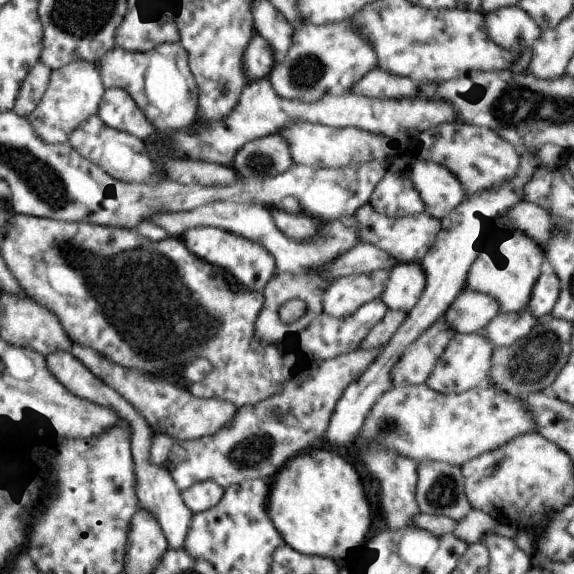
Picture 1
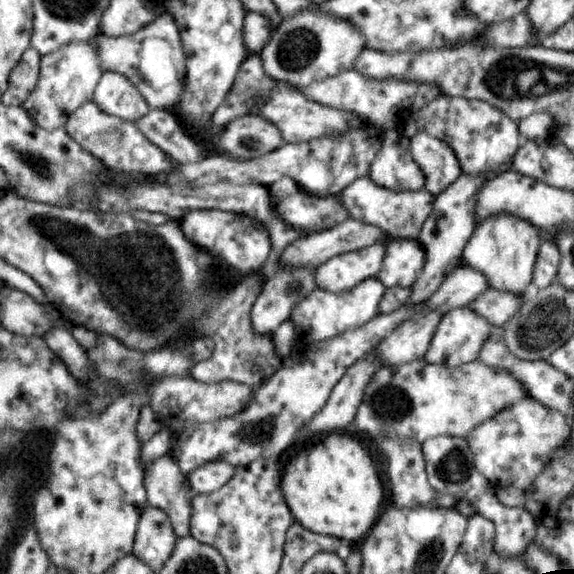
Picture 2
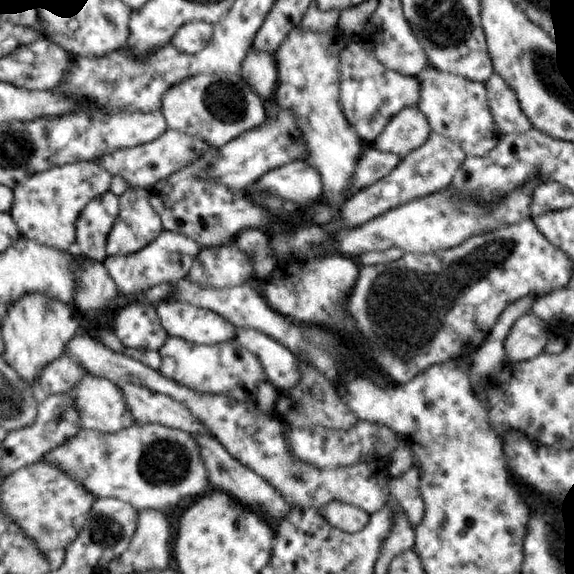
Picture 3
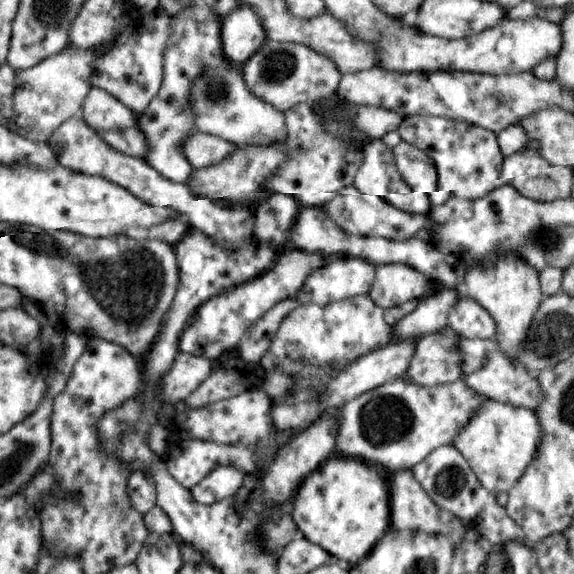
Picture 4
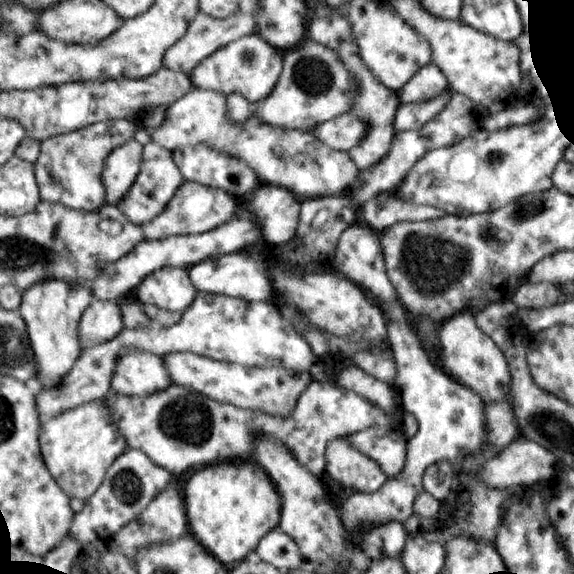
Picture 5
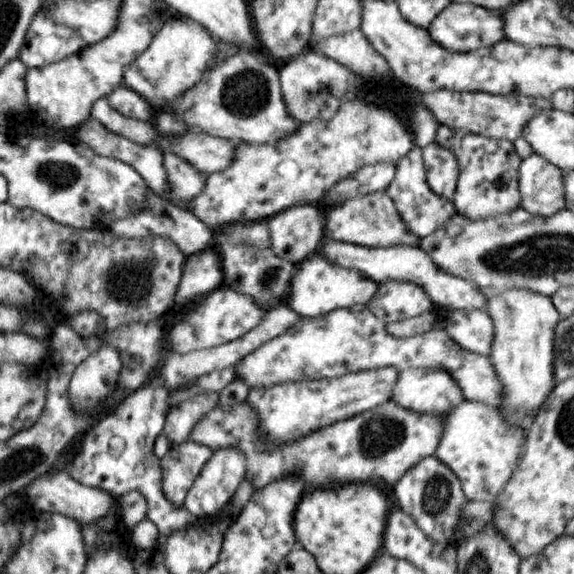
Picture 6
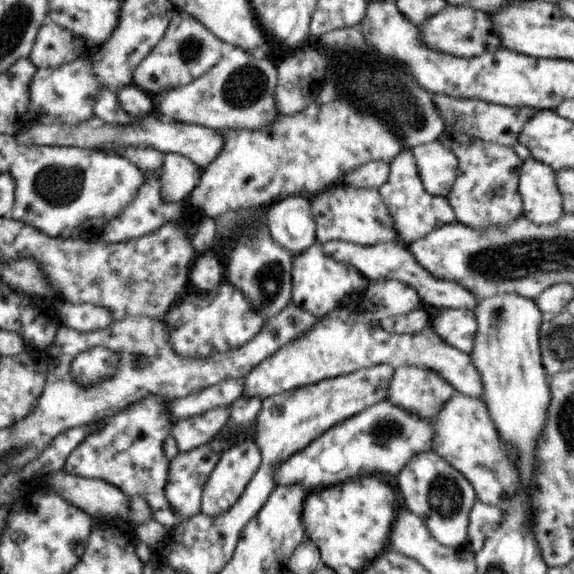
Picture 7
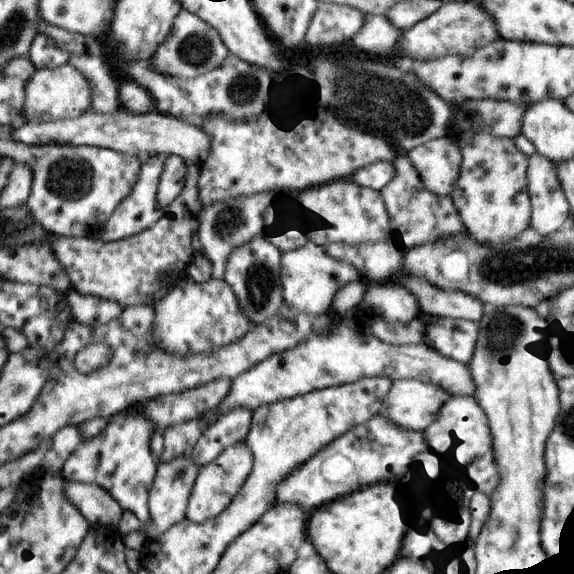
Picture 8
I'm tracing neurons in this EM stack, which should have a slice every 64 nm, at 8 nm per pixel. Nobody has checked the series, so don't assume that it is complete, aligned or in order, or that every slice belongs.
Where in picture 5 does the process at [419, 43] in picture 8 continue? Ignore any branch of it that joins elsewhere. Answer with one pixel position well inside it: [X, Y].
[83, 19]

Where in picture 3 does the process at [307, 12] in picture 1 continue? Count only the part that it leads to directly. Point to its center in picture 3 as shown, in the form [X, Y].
[192, 38]

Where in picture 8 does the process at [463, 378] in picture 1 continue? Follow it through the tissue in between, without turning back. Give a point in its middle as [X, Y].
[412, 406]

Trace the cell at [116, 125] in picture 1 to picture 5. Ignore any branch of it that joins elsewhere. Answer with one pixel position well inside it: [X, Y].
[428, 82]

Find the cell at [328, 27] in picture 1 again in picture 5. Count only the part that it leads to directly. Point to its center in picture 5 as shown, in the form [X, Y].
[248, 66]

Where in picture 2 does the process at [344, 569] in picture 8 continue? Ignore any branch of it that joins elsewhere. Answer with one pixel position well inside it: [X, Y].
[331, 488]

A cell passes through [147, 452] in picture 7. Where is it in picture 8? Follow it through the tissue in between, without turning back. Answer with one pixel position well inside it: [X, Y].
[122, 464]

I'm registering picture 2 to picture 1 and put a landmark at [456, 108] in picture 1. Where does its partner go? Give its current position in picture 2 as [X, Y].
[449, 81]

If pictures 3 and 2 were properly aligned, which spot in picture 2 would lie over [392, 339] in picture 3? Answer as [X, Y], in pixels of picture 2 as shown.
[151, 301]

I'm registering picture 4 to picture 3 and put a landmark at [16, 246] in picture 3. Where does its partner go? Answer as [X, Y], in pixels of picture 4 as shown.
[513, 189]

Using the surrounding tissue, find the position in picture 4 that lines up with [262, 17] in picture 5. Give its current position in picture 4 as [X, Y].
[263, 26]

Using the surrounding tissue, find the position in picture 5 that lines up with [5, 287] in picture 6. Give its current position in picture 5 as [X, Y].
[560, 265]

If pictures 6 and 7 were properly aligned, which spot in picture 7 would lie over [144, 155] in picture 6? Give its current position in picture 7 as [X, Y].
[147, 154]

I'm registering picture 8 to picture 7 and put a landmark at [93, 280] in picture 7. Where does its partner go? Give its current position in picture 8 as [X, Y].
[100, 274]

